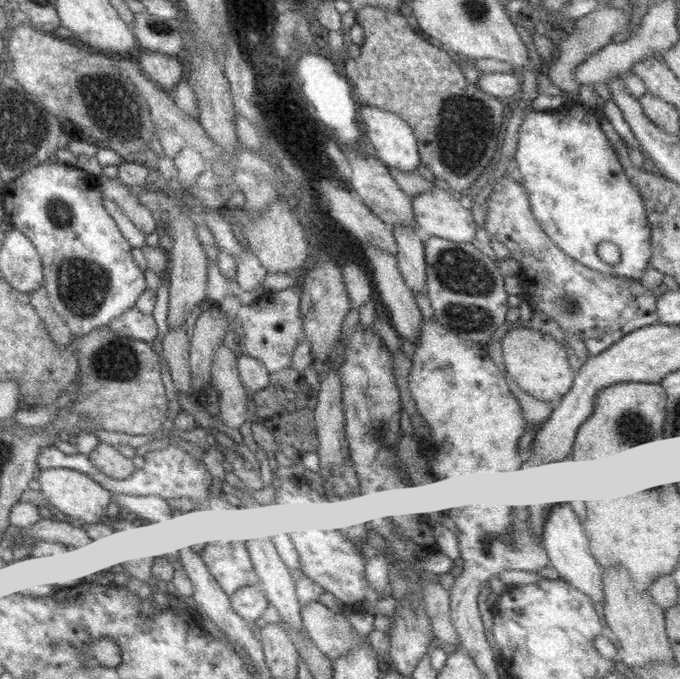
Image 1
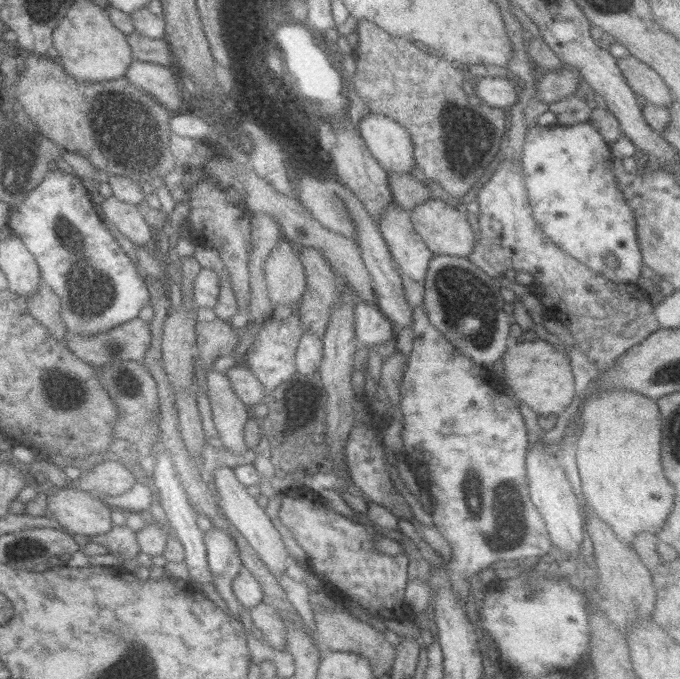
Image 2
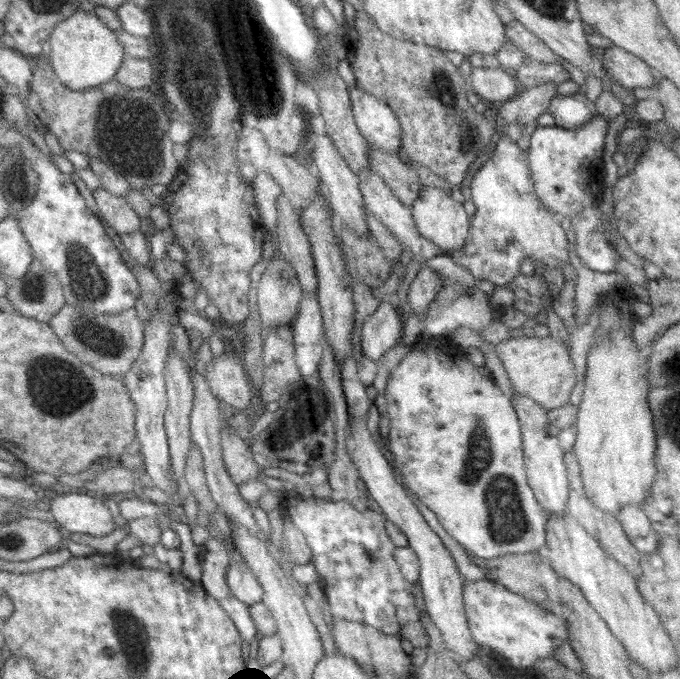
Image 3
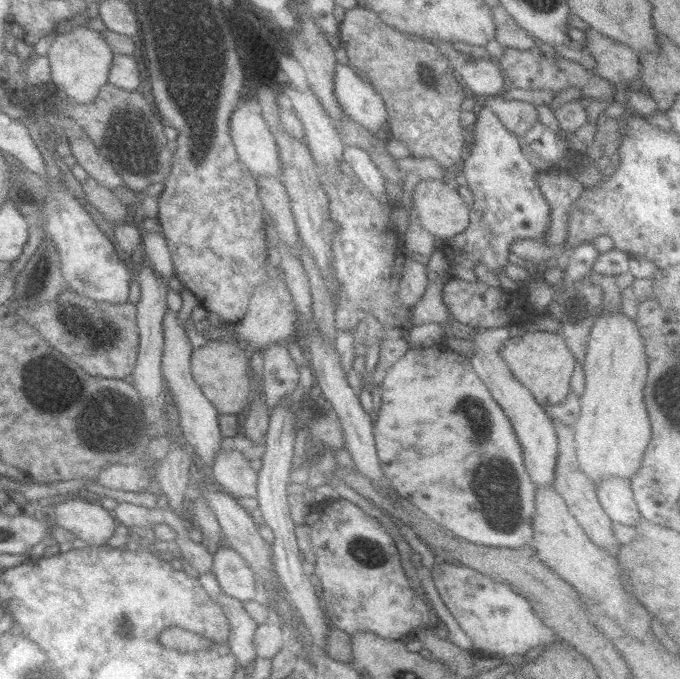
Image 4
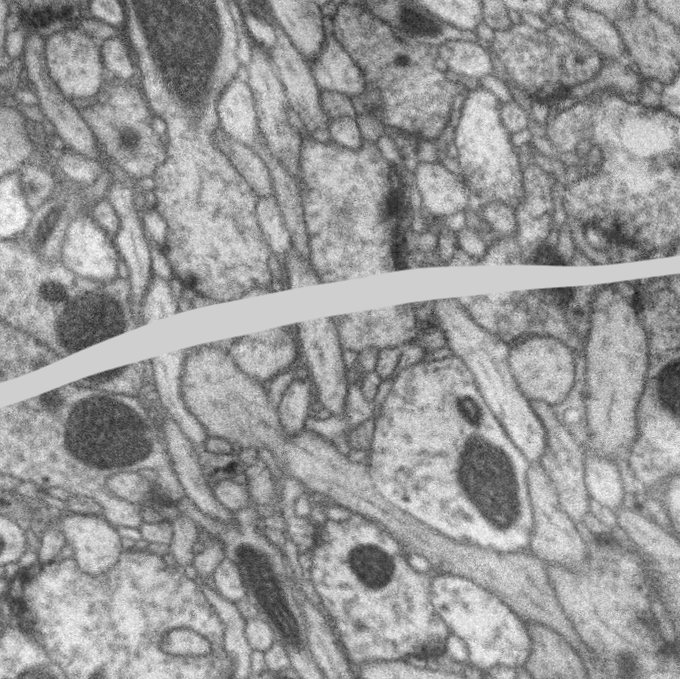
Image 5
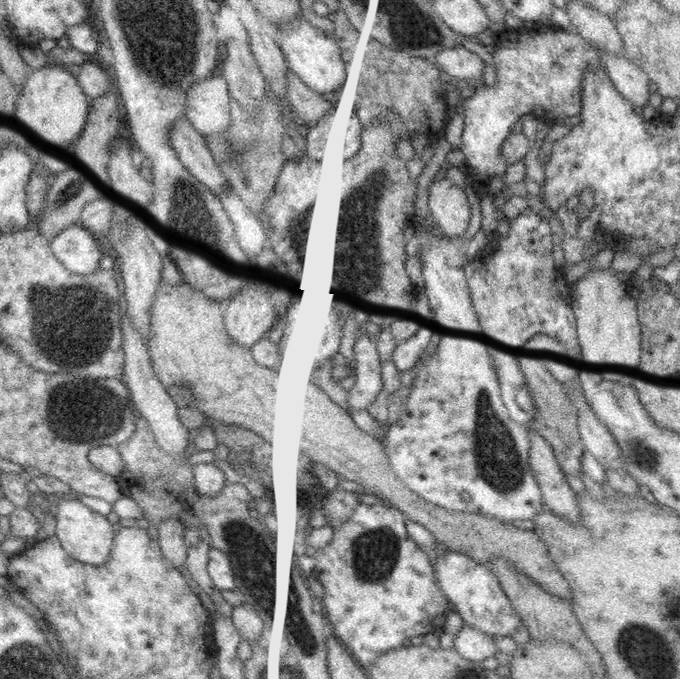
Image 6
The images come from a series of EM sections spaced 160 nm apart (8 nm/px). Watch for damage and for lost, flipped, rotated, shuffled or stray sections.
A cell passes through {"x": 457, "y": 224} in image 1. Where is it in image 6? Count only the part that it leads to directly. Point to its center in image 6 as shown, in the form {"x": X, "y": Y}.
{"x": 449, "y": 206}

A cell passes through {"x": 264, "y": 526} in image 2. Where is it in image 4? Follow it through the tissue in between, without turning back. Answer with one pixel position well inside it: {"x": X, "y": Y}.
{"x": 199, "y": 420}

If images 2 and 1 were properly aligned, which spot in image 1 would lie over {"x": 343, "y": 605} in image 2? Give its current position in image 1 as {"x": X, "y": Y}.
{"x": 346, "y": 616}

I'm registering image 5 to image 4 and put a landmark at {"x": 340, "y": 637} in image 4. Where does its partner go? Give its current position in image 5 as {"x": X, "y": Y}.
{"x": 342, "y": 647}

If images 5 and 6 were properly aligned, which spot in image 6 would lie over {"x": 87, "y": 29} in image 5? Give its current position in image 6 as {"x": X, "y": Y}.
{"x": 73, "y": 58}

